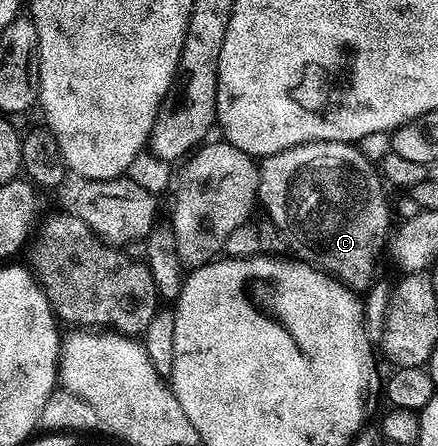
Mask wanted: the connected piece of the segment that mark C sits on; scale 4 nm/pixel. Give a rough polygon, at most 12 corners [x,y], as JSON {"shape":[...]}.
{"shape":[[349,143],[259,163],[259,198],[324,271],[363,293],[393,211]]}

